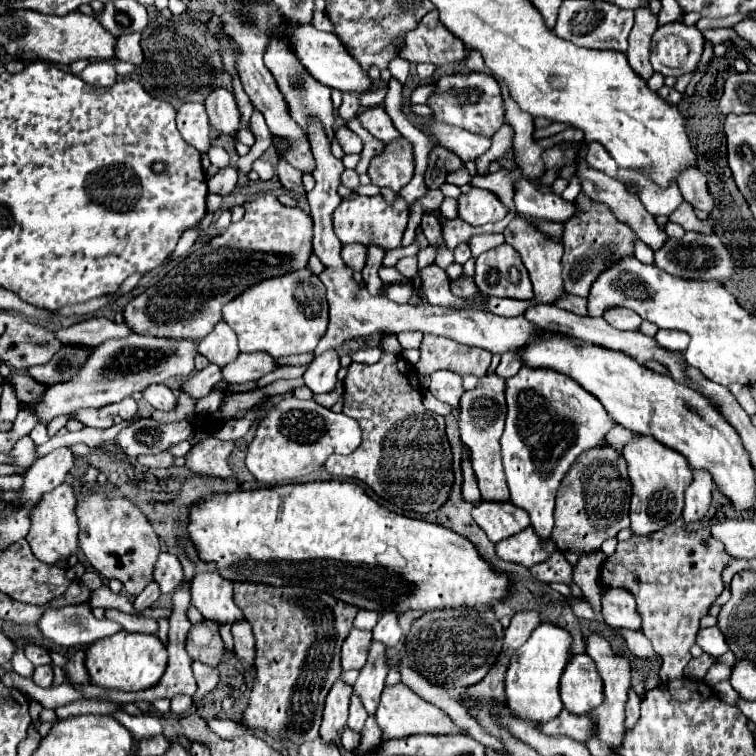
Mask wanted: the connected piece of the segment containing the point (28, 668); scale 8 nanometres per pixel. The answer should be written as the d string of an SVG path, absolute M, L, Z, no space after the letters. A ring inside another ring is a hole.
M18 648L18 650L16 650L14 662L12 662L12 670L18 672L20 676L24 676L24 678L30 678L30 676L32 676L34 666L32 666L32 664L28 662L28 658L24 656L24 648Z

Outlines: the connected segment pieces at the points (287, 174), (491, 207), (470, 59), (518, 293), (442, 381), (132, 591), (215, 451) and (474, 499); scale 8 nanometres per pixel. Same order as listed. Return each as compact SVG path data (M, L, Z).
M280 158L278 166L276 166L276 172L278 172L278 178L284 186L284 190L296 194L296 196L304 196L306 190L302 186L302 172L300 170L294 170L286 160Z
M472 188L468 194L462 194L458 198L458 204L460 218L472 226L498 222L510 212L494 192L482 188Z
M470 50L464 62L466 62L466 68L468 68L470 72L482 72L482 74L494 76L494 74L490 74L490 70L486 68L486 64L484 64L484 58L482 58L482 54L478 54L478 50Z
M502 244L476 258L474 282L486 296L532 300L532 282L520 260L520 254L510 246Z
M440 370L438 374L432 374L430 392L432 392L440 402L448 402L450 406L454 406L454 410L458 410L460 396L464 394L462 378L460 378L458 374L454 374L454 372Z
M90 488L88 494L76 494L78 544L90 566L106 580L120 580L130 596L138 596L154 578L152 570L160 554L160 540L148 518L128 498L108 498Z
M206 438L204 442L192 446L192 450L186 456L186 466L200 474L232 478L234 472L228 464L228 456L232 450L234 450L234 442Z
M464 460L464 464L462 464L462 470L464 470L462 496L464 496L464 500L466 500L466 502L478 504L478 502L480 502L480 492L478 492L478 484L476 484L474 470L472 470L472 464L470 464L470 460Z

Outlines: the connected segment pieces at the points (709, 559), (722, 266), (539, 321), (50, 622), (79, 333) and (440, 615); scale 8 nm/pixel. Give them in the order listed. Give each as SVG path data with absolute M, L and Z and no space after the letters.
M674 522L654 534L634 534L630 540L618 542L616 552L604 560L600 584L604 588L624 588L634 596L638 614L642 616L642 632L664 658L660 668L662 682L682 678L692 658L688 650L696 640L700 620L724 590L720 572L730 558L732 556L724 552L724 546L714 540L708 530L686 530Z
M686 232L684 238L676 240L676 238L668 238L668 242L656 250L656 266L662 268L668 274L680 276L680 278L690 278L690 280L718 280L724 282L728 276L732 276L736 272L734 268L734 260L732 260L732 252L720 242L720 238L716 234L710 236L702 236L696 232Z
M540 304L540 306L532 306L528 308L524 314L522 314L526 320L534 322L536 326L540 326L542 330L550 330L550 332L558 332L558 334L566 334L566 336L572 336L572 338L578 338L578 340L584 340L584 342L590 342L590 344L598 344L606 350L618 350L618 352L624 352L628 354L630 358L636 358L638 364L646 364L648 360L654 360L658 364L662 364L668 374L684 384L684 386L690 386L690 388L696 388L690 380L688 380L688 374L686 374L686 368L688 368L688 362L684 356L680 354L674 354L662 346L658 346L658 342L654 342L654 338L650 336L644 336L642 332L626 332L626 330L616 330L612 328L604 318L590 318L590 316L576 316L572 312L566 312L558 306L546 306L546 304Z
M88 604L78 606L64 606L60 610L46 610L42 620L38 622L42 634L50 638L58 646L74 648L74 646L88 646L96 640L108 638L124 628L118 622L108 618L94 618L92 608Z
M90 318L84 322L78 322L70 328L58 330L56 336L64 342L64 344L86 344L90 348L98 346L100 342L108 340L108 338L126 338L130 336L132 330L122 322L116 324L108 318Z
M446 608L420 616L404 640L406 662L426 680L444 688L478 684L498 660L504 628L490 608Z

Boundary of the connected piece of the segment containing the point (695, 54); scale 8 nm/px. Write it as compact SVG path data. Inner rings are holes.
M670 22L652 36L650 64L662 76L682 76L694 72L704 50L704 36L696 26Z

